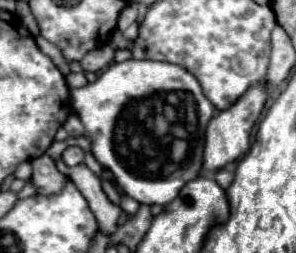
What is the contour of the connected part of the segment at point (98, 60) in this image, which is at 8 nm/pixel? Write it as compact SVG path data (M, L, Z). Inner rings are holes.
M104 45L104 47L98 47L98 49L90 51L90 53L86 53L82 57L80 65L82 65L84 71L100 71L102 67L106 67L112 61L112 57L114 57L114 49Z

